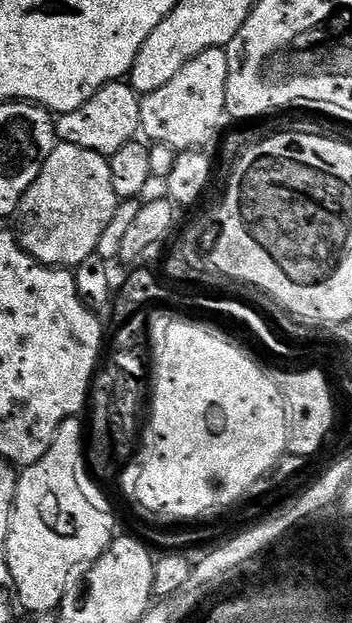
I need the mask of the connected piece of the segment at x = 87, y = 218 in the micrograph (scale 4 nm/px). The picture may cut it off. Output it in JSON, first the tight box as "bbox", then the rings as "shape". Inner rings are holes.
{"bbox":[18,142,117,269],"shape":[[[57,142],[20,202],[18,238],[22,249],[47,267],[75,269],[86,257],[96,254],[98,240],[110,225],[117,202],[108,159],[90,149]]]}

